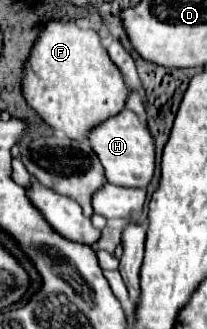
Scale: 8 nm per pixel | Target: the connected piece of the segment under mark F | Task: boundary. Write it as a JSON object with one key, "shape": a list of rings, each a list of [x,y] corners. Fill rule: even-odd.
{"shape":[[[69,18],[47,22],[47,26],[43,26],[43,30],[39,32],[39,38],[35,38],[31,54],[25,62],[21,92],[27,104],[43,118],[43,122],[47,122],[53,130],[65,132],[69,138],[85,138],[91,126],[117,114],[129,96],[119,70],[115,68],[115,64],[111,64],[107,50],[99,44],[97,32],[79,28]]]}

